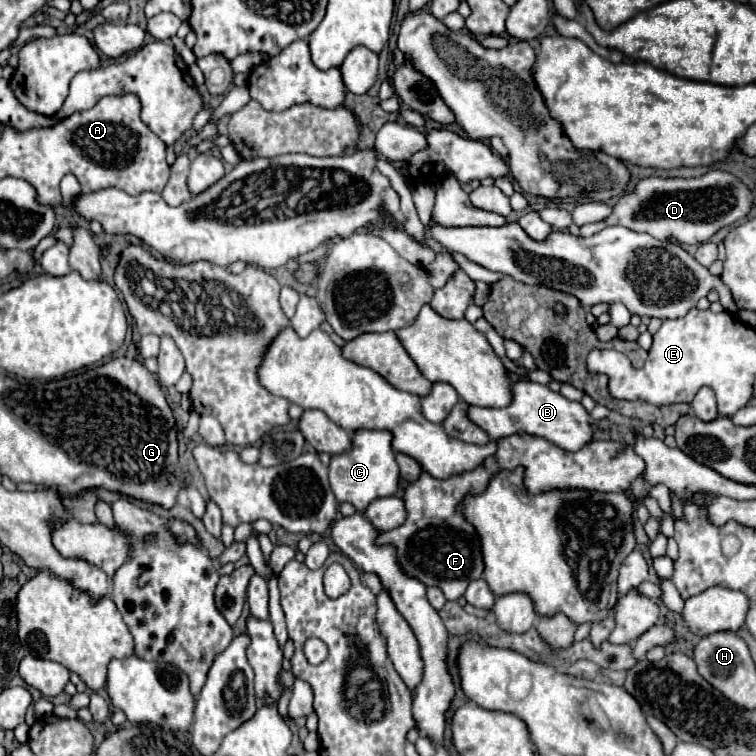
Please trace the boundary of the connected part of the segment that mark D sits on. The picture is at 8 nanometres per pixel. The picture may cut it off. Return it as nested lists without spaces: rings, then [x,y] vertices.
[[[710,170],[700,178],[644,178],[632,194],[624,194],[612,214],[596,224],[580,228],[582,236],[594,236],[606,226],[624,226],[636,232],[646,232],[658,240],[678,240],[680,244],[704,244],[720,228],[742,220],[752,210],[754,196],[748,186],[724,170]]]

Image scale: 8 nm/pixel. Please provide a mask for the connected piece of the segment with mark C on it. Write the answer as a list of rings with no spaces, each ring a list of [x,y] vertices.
[[[358,430],[352,438],[352,450],[332,456],[330,486],[336,500],[350,502],[358,512],[364,512],[376,498],[394,496],[398,490],[400,474],[392,452],[392,434],[378,430]]]

